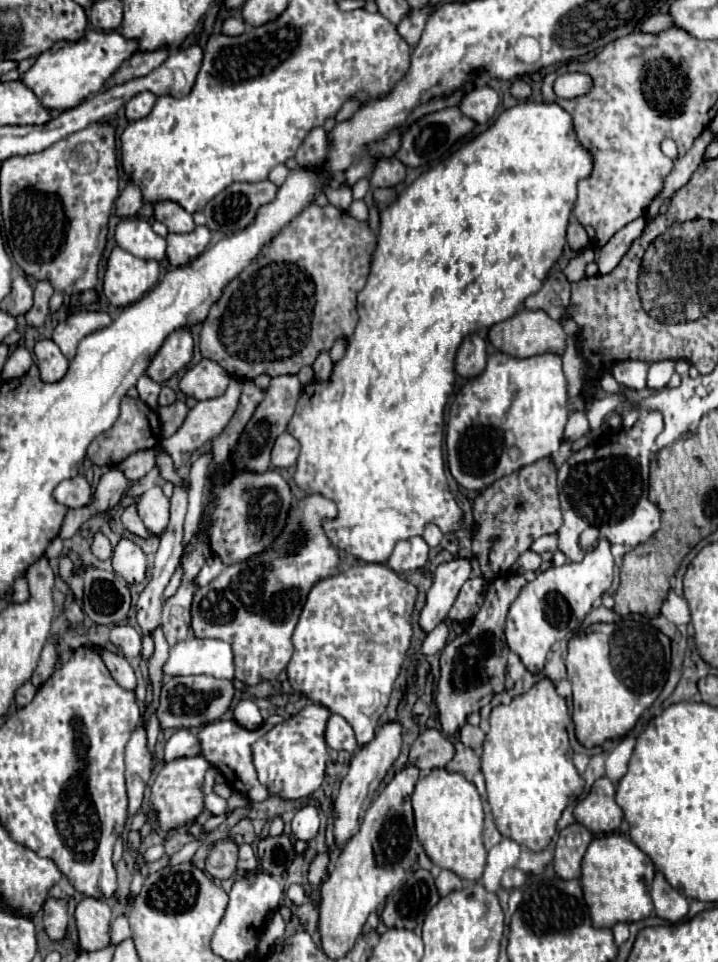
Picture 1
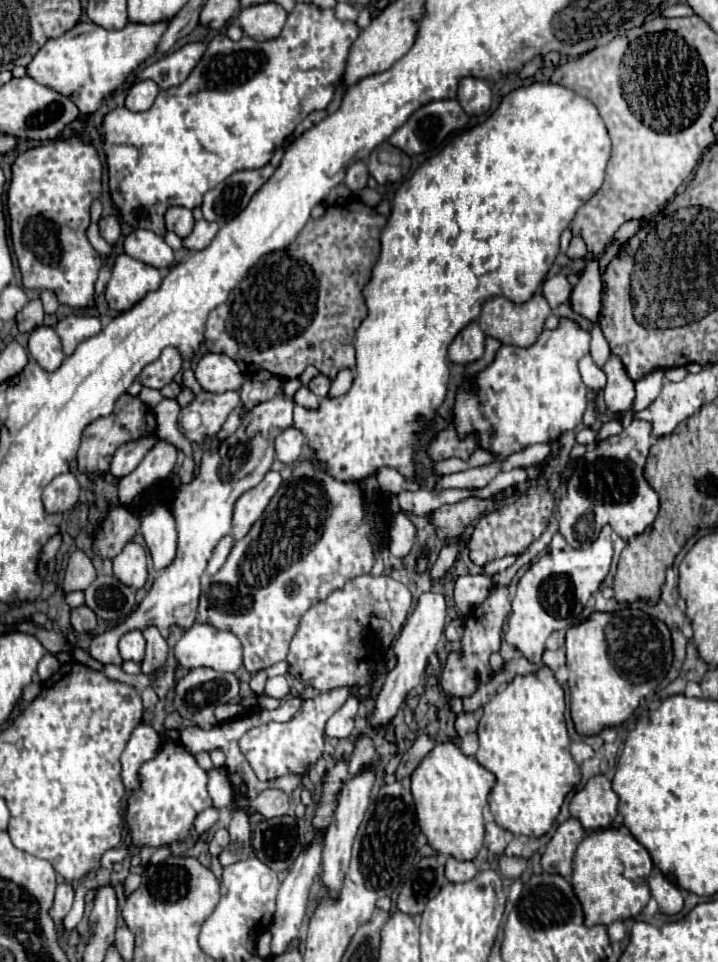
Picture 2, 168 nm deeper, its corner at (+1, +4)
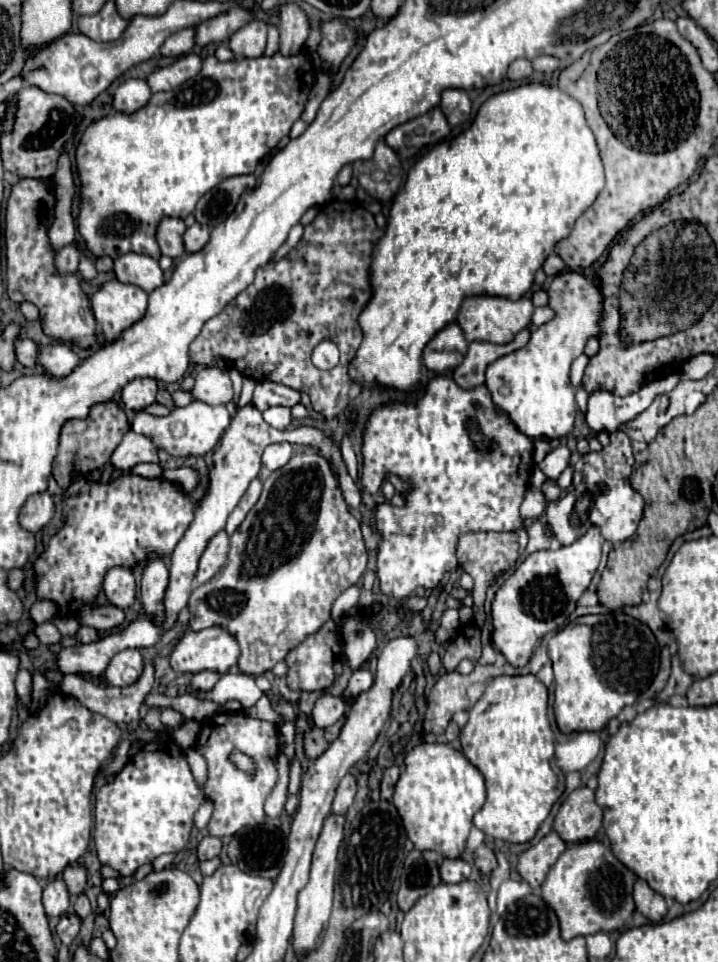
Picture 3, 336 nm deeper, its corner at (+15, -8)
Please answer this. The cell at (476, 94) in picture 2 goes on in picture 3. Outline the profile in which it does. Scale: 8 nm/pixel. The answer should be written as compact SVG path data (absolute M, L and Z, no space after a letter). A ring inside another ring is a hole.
M444 90L440 100L440 110L444 112L446 120L452 126L456 126L456 124L464 124L470 118L472 104L464 90Z

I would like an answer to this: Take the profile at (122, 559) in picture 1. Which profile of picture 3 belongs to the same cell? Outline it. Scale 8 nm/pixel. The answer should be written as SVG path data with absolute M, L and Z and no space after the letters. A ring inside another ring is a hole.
M122 566L108 570L104 578L104 592L112 606L122 608L122 610L132 606L136 600L136 582L134 582L132 572Z

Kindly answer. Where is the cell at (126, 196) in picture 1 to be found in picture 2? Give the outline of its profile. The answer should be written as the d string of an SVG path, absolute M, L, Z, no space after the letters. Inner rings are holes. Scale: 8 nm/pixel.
M110 214L108 218L100 220L100 234L108 244L116 244L116 240L122 236L120 232L120 218L118 214Z

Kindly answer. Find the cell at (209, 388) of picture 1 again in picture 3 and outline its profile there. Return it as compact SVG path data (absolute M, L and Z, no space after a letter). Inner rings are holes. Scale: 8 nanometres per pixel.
M208 366L196 374L192 394L196 400L202 400L206 404L228 404L234 398L234 388L226 370Z

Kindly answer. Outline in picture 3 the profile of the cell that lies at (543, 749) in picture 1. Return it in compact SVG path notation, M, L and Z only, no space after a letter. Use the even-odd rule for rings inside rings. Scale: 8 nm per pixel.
M498 676L486 684L484 696L468 710L470 718L462 728L460 742L464 756L484 774L486 802L474 814L474 826L496 840L528 842L550 814L552 804L564 792L564 774L554 758L554 734L548 722L548 690L534 676Z

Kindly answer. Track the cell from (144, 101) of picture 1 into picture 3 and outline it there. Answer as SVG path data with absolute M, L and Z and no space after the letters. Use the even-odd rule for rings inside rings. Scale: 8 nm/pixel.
M130 78L122 82L114 94L114 108L120 112L136 112L142 106L148 104L152 92L146 80L140 78Z

